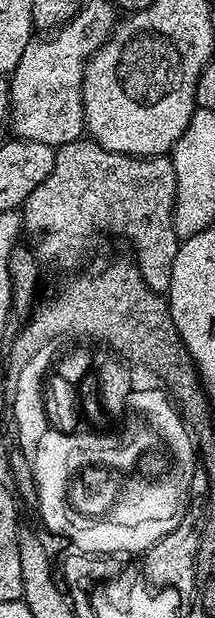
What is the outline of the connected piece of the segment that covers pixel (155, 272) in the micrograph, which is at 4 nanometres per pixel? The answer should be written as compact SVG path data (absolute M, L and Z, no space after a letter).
M82 137L71 141L67 145L56 148L57 156L55 157L55 165L51 169L51 173L47 177L47 181L43 181L43 185L39 185L39 189L35 189L35 193L31 193L31 197L27 197L24 211L101 211L103 215L107 215L111 219L113 228L108 232L110 236L119 237L122 235L127 242L133 246L135 262L137 269L141 274L141 279L148 285L152 291L162 293L168 292L169 282L171 281L171 269L175 265L175 257L179 246L179 236L173 227L173 203L177 199L177 182L175 181L175 169L173 161L169 155L150 155L148 157L138 157L135 155L120 155L114 151L108 151L99 146L98 143L90 141L88 138Z

